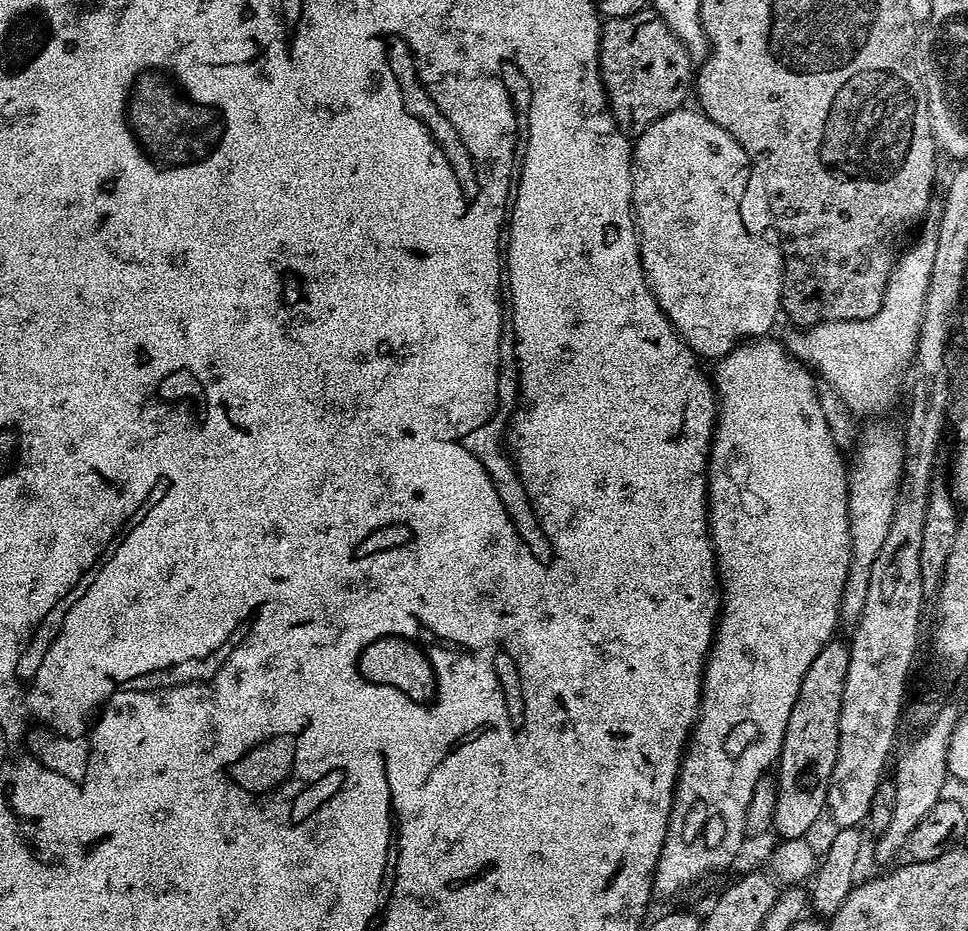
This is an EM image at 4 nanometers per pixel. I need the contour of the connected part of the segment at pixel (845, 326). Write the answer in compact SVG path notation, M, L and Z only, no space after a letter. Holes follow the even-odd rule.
M930 226L917 238L916 245L901 260L899 257L886 282L878 314L865 320L843 320L839 326L809 327L806 334L814 341L808 343L802 338L792 350L798 359L813 364L820 371L819 379L823 383L841 389L842 402L846 402L846 406L850 406L850 410L857 417L863 418L872 416L875 412L886 411L888 404L896 400L900 375L904 371L907 373L913 363L931 267L934 266L935 244L936 228ZM863 356L862 380L854 380L854 361L860 361Z

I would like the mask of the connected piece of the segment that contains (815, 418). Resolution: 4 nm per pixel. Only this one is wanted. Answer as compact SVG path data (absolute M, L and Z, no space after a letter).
M772 339L749 340L730 350L714 364L718 411L708 457L708 532L712 535L712 548L716 551L722 599L716 631L712 637L712 648L708 651L708 661L704 663L700 715L696 718L696 725L692 727L692 734L684 749L684 759L680 761L680 776L676 779L676 789L672 791L672 809L668 819L666 842L662 842L662 854L652 875L652 895L657 901L674 899L679 892L684 892L691 884L698 883L707 872L716 872L719 868L726 867L739 854L740 847L743 846L744 840L746 841L746 808L750 806L750 798L758 780L769 771L771 764L775 765L779 761L786 734L786 722L790 722L790 710L794 710L802 678L806 670L810 670L810 662L814 662L814 658L818 658L820 651L834 638L835 632L832 631L836 628L836 619L841 616L848 626L852 626L862 614L862 606L866 606L866 586L870 586L870 570L874 566L878 550L882 550L882 542L886 542L886 533L889 532L890 522L894 518L896 500L900 497L900 477L904 474L904 446L901 437L897 433L895 436L888 428L872 428L865 436L863 433L851 453L852 465L847 472L844 469L845 457L837 448L830 434L830 426L826 426L826 417L822 415L817 381L812 381L811 374L798 361L791 360L787 350Z

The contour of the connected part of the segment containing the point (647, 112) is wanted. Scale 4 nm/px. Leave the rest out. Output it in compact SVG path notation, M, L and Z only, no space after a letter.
M645 10L643 12L635 12L629 16L623 16L622 18L608 18L603 21L600 29L600 77L604 83L604 94L608 97L608 111L611 112L612 117L616 120L616 125L620 127L620 131L625 136L635 138L641 136L651 124L658 122L658 118L685 107L687 100L684 99L690 96L694 88L694 61L688 54L687 46L668 29L664 19L654 10Z

